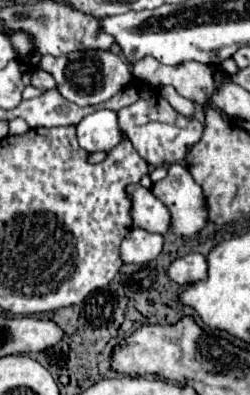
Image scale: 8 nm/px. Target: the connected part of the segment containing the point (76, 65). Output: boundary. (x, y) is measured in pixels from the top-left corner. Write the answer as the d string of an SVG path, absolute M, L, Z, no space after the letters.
M81 51L81 53L67 53L61 57L43 55L39 67L51 73L57 83L57 91L67 101L77 103L79 107L105 103L109 97L127 87L127 83L131 81L131 71L127 69L125 61L111 51Z

